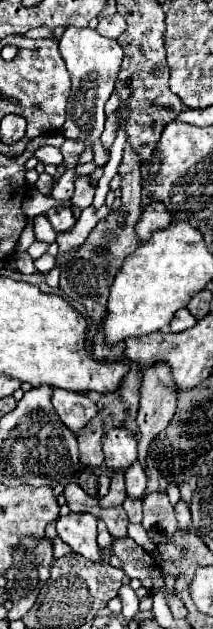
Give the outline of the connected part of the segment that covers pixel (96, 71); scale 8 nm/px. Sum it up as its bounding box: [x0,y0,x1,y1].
[59,26,123,168]

